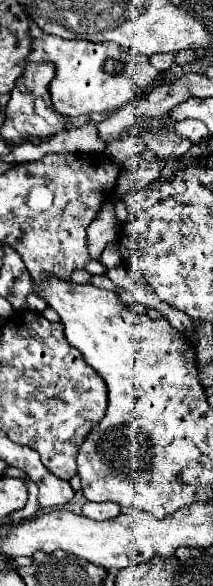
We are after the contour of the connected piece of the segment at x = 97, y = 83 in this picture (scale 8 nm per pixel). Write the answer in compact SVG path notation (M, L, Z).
M31 23L33 49L29 53L29 61L37 63L55 63L57 73L49 85L51 101L55 111L67 117L91 115L91 113L111 113L119 107L125 107L135 97L149 91L159 71L151 67L147 57L139 57L135 53L127 53L117 43L91 43L91 41L67 41L45 31L39 31Z

